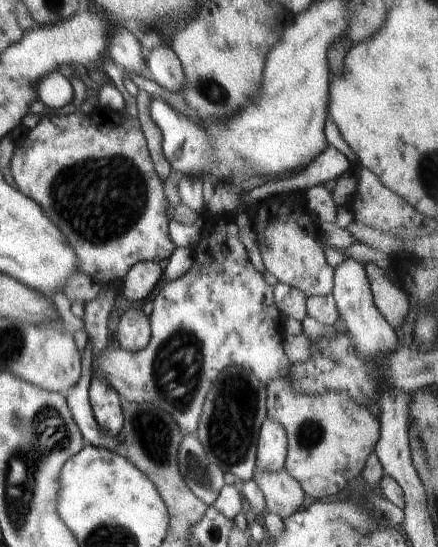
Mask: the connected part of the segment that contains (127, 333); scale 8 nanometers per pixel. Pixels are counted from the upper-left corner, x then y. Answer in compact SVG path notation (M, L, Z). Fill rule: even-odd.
M130 308L118 325L119 345L128 352L145 349L151 339L150 321L141 308Z

